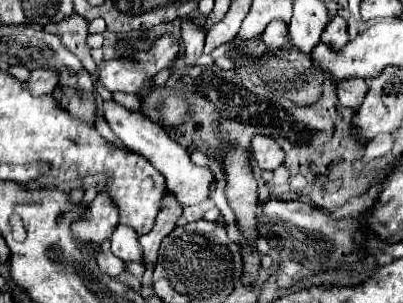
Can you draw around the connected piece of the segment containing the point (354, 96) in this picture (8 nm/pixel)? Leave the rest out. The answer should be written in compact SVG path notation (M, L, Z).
M350 78L350 80L342 80L336 84L338 88L338 100L342 106L346 108L358 108L368 92L366 82L358 80L358 78Z

